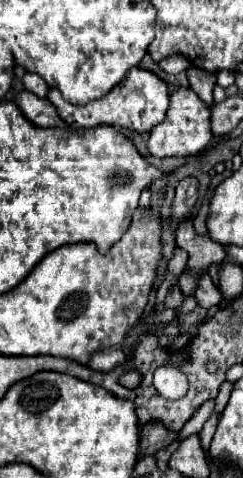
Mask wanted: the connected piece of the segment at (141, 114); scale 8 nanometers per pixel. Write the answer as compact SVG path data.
M137 66L131 68L127 72L127 76L107 96L103 96L99 100L91 100L85 106L69 104L67 100L63 100L61 92L57 88L51 88L47 98L55 104L55 108L59 110L59 116L73 128L93 128L99 124L109 124L109 126L117 126L117 128L149 132L153 126L157 126L165 118L167 108L169 108L169 90L167 90L165 80L161 80L157 74L137 68Z

